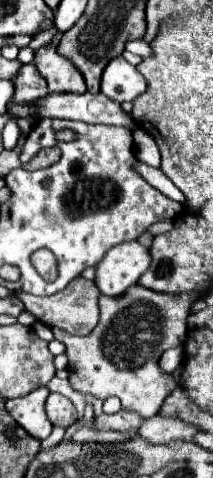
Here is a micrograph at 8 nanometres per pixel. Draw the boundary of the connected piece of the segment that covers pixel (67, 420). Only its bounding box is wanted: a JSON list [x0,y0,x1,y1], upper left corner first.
[46,393,76,427]

